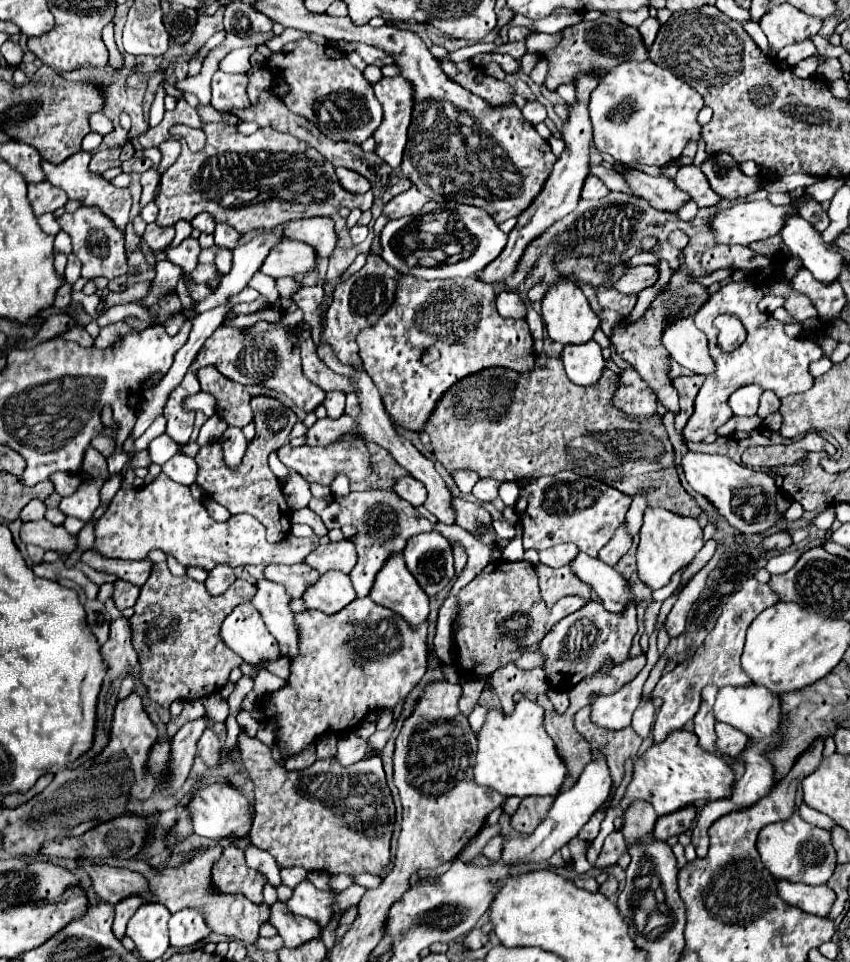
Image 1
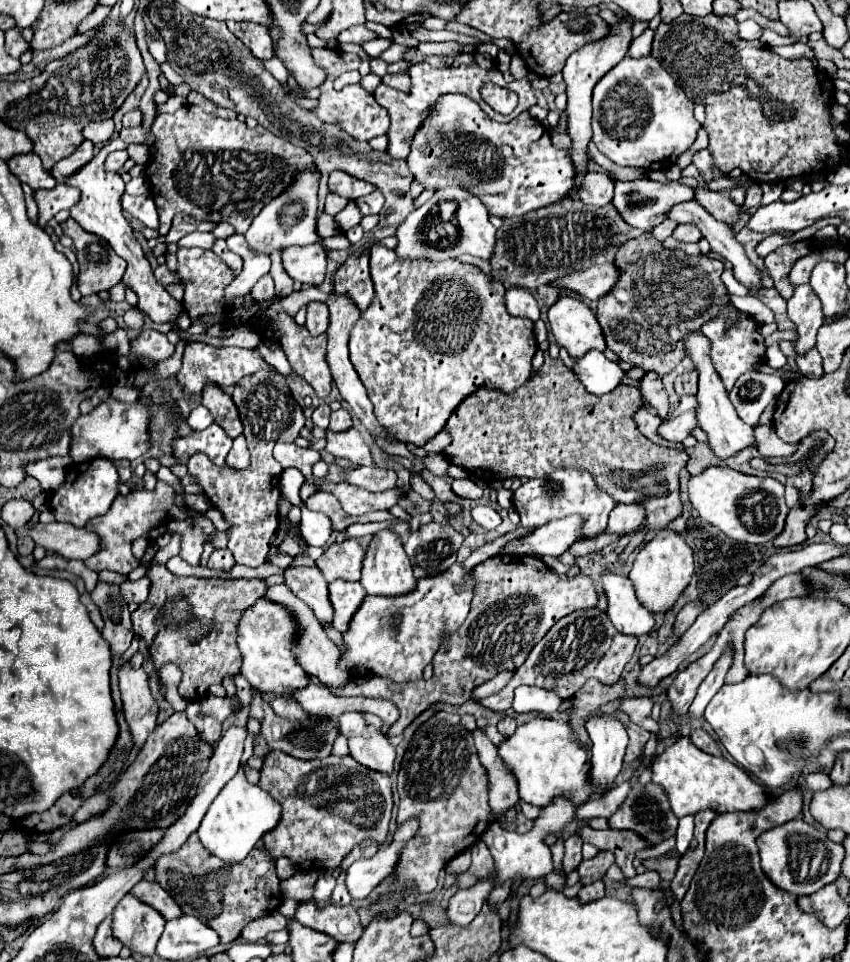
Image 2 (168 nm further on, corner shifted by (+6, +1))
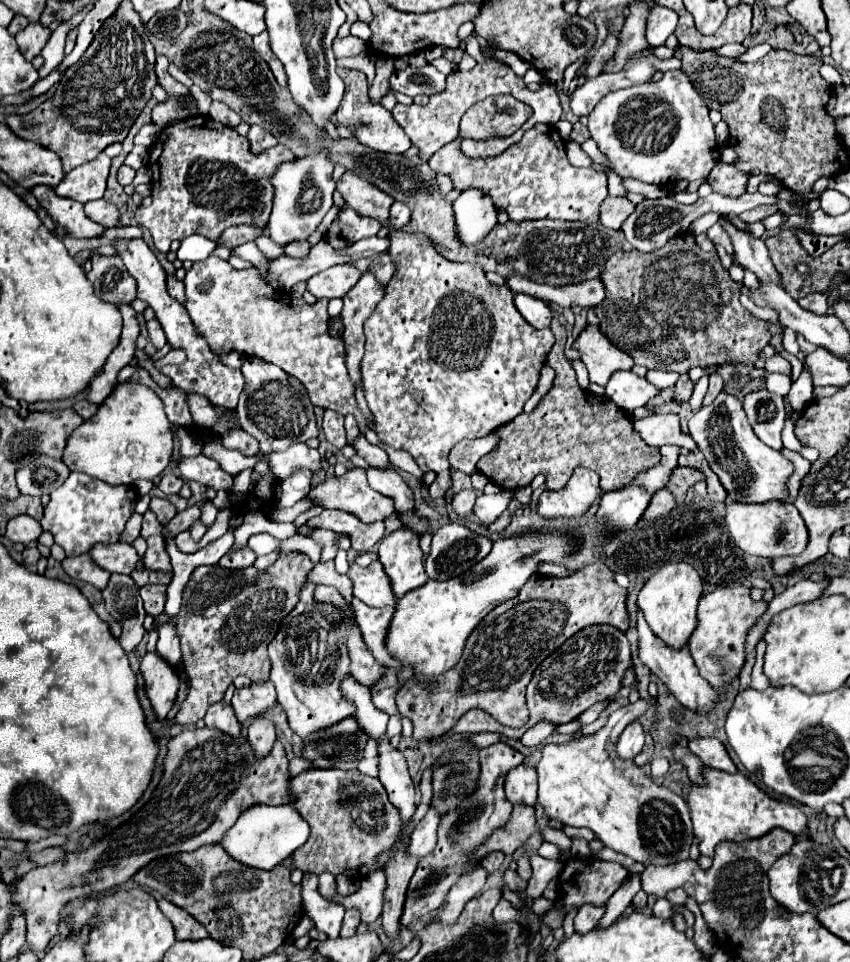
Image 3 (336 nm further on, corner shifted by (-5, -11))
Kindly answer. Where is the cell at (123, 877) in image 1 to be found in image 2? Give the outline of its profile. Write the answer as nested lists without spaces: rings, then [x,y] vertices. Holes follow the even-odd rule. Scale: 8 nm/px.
[[[140,880],[132,890],[130,890],[132,896],[136,896],[138,900],[150,904],[152,908],[156,908],[164,918],[176,918],[180,916],[180,908],[178,904],[172,900],[172,896],[154,880],[154,882],[148,882],[148,880]]]

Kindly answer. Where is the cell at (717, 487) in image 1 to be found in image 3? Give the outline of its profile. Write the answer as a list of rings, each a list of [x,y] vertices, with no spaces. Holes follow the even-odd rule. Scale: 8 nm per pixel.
[[[727,504],[725,522],[735,544],[753,556],[797,556],[809,544],[807,526],[793,504]]]

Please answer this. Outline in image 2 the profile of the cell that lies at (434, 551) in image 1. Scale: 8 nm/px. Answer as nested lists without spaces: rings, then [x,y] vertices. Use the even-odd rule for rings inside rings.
[[[436,522],[424,524],[416,532],[412,532],[410,538],[404,542],[404,550],[412,562],[414,576],[430,578],[430,576],[438,576],[438,574],[446,572],[456,562],[456,552],[462,546],[462,540],[464,540],[464,536],[460,532],[456,532],[454,528],[448,528],[448,530],[440,528]]]

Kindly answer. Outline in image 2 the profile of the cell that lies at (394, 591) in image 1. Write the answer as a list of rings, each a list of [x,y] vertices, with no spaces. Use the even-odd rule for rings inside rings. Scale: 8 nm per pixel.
[[[380,530],[378,534],[374,534],[366,550],[360,584],[372,596],[392,596],[394,598],[394,596],[406,596],[416,590],[416,578],[412,576],[412,566],[408,564],[408,556],[402,548],[400,536],[396,536],[390,530]]]

